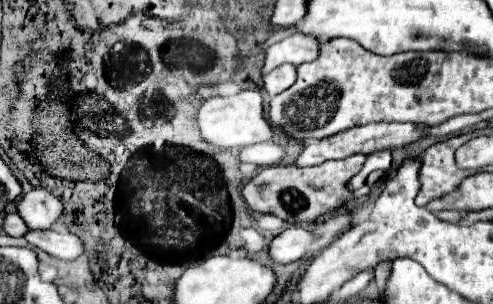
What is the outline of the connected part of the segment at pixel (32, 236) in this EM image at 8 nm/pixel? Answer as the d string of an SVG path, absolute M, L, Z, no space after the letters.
M30 230L24 238L32 246L38 246L40 250L44 250L50 256L56 256L60 260L76 260L78 256L84 254L84 242L70 232L56 232L56 230L36 232L36 230Z

